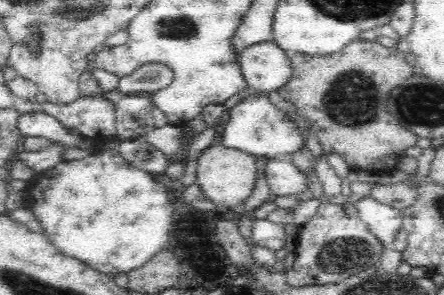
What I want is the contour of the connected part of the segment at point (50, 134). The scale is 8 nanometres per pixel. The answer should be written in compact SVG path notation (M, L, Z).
M33 111L20 115L17 124L23 138L35 136L49 141L65 143L70 148L91 150L96 147L85 137L73 135L53 115L45 111Z

